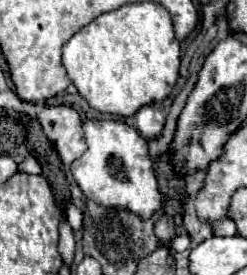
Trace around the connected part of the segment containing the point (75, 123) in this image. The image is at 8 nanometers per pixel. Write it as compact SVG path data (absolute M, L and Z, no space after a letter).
M70 105L46 107L38 113L38 123L44 135L54 143L62 163L70 165L74 159L82 157L86 151L82 117Z

